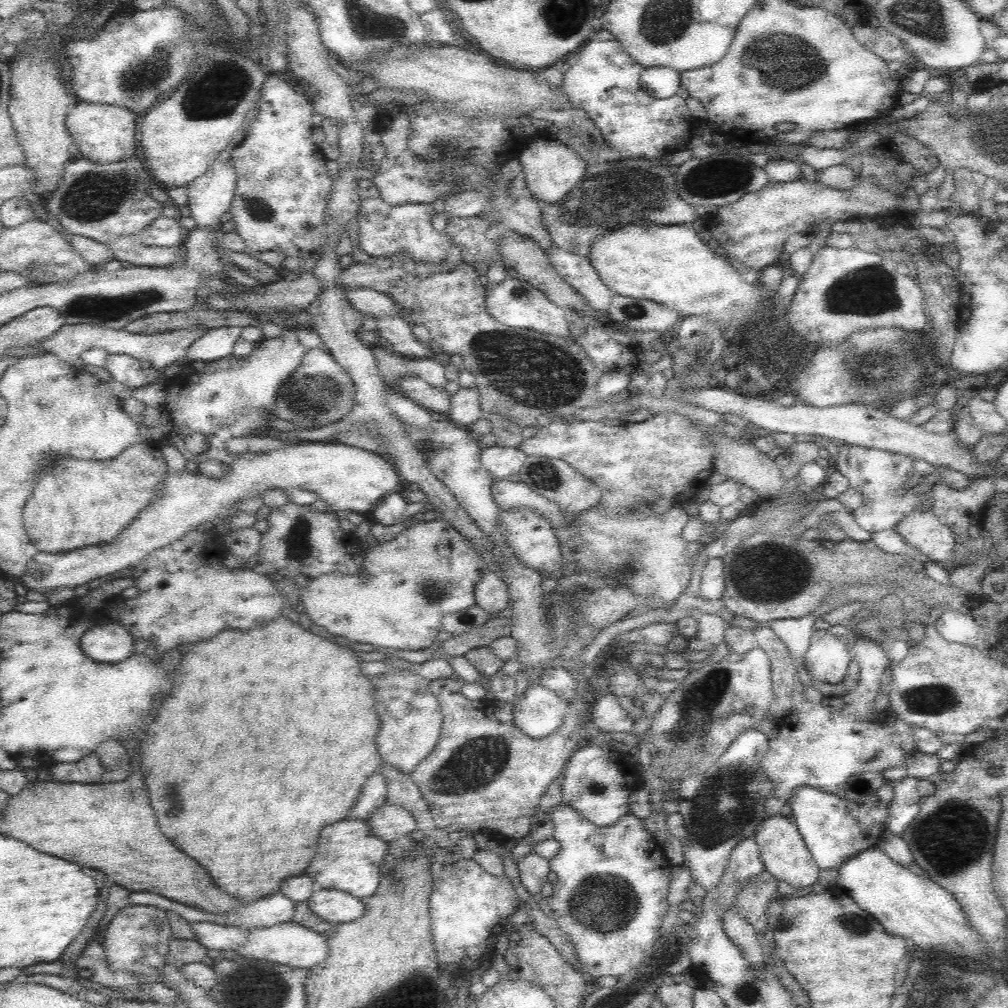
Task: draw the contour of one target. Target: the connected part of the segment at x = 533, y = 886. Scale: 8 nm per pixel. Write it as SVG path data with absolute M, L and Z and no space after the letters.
M534 849L517 860L520 871L521 892L539 898L542 885L552 878L549 860Z

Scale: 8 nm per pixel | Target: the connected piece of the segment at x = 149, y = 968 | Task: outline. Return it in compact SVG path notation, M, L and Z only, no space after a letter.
M128 905L114 915L104 934L104 950L111 970L127 970L154 979L166 965L172 931L167 911L155 906Z

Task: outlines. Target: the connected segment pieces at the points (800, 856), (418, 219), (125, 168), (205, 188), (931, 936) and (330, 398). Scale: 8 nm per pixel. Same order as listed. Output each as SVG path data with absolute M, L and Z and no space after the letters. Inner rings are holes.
M774 814L766 816L755 830L754 838L761 852L765 869L778 881L791 884L795 889L812 888L818 881L820 867L808 850L795 820L790 815Z
M371 175L357 180L360 208L356 216L359 225L360 249L370 257L390 257L404 251L414 261L438 263L447 260L453 244L445 231L438 232L432 225L432 216L439 209L438 204L403 204L390 206L381 199Z
M140 155L114 163L72 160L65 166L63 180L50 193L45 207L67 232L109 246L118 238L139 234L147 224L163 214L163 204L150 195L150 180Z
M221 154L203 176L187 186L191 217L200 228L221 228L220 217L229 210L236 194L238 172L232 158L224 161Z
M870 848L852 856L838 868L838 886L842 886L862 910L874 915L892 936L914 940L922 950L948 950L972 960L972 964L993 962L978 931L970 924L959 900L928 878L916 876L900 866L880 848Z
M326 348L307 349L300 366L279 388L276 408L273 411L276 419L272 420L269 426L286 432L295 430L294 424L300 428L320 428L324 424L339 421L352 409L354 394L355 386L351 376L334 360Z

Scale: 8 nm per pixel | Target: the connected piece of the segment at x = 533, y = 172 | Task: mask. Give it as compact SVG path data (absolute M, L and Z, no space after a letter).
M537 134L529 137L527 144L521 149L519 162L526 177L526 194L538 199L540 203L560 202L587 173L586 159L557 137L553 140L544 140Z

